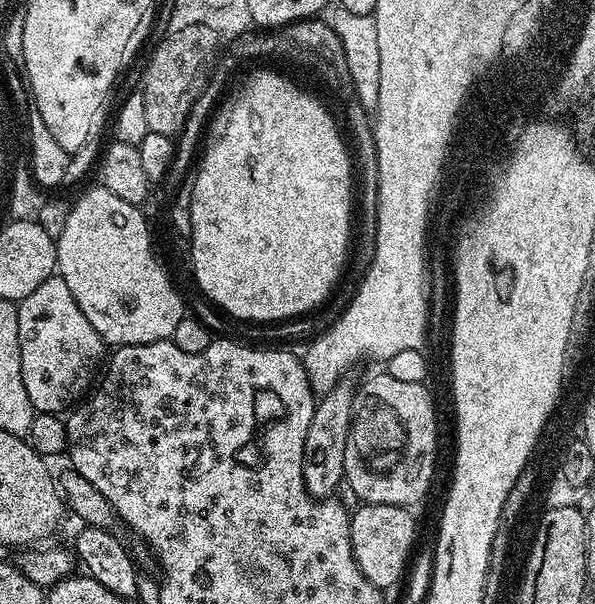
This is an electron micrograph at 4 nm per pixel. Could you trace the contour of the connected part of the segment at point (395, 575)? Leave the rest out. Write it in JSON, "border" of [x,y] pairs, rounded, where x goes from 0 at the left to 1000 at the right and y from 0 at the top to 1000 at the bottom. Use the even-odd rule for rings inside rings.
{"border":[[[607,834],[602,844],[592,846],[587,861],[587,886],[590,887],[590,907],[593,909],[593,925],[600,930],[603,947],[617,954],[617,960],[635,974],[661,970],[667,962],[672,965],[682,955],[684,932],[697,911],[697,894],[701,871],[694,866],[694,858],[686,843],[677,838],[659,838],[657,834]]]}

